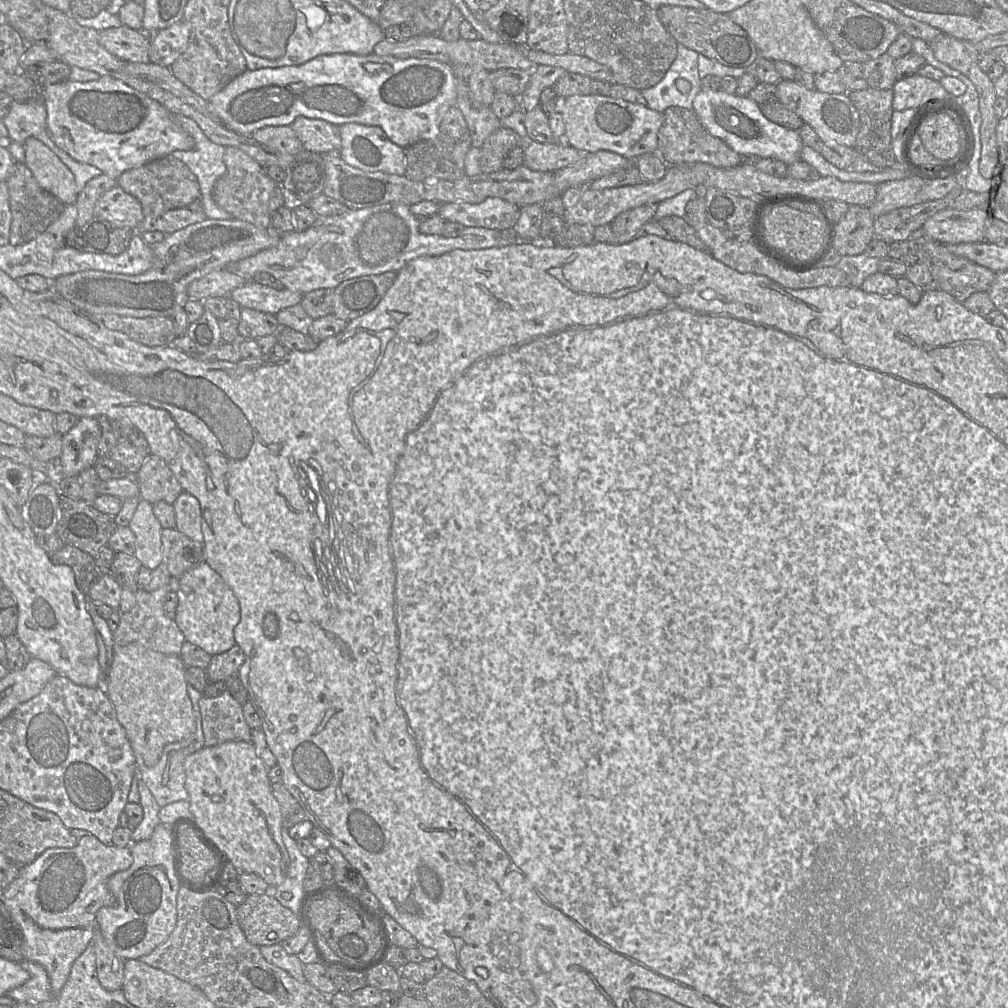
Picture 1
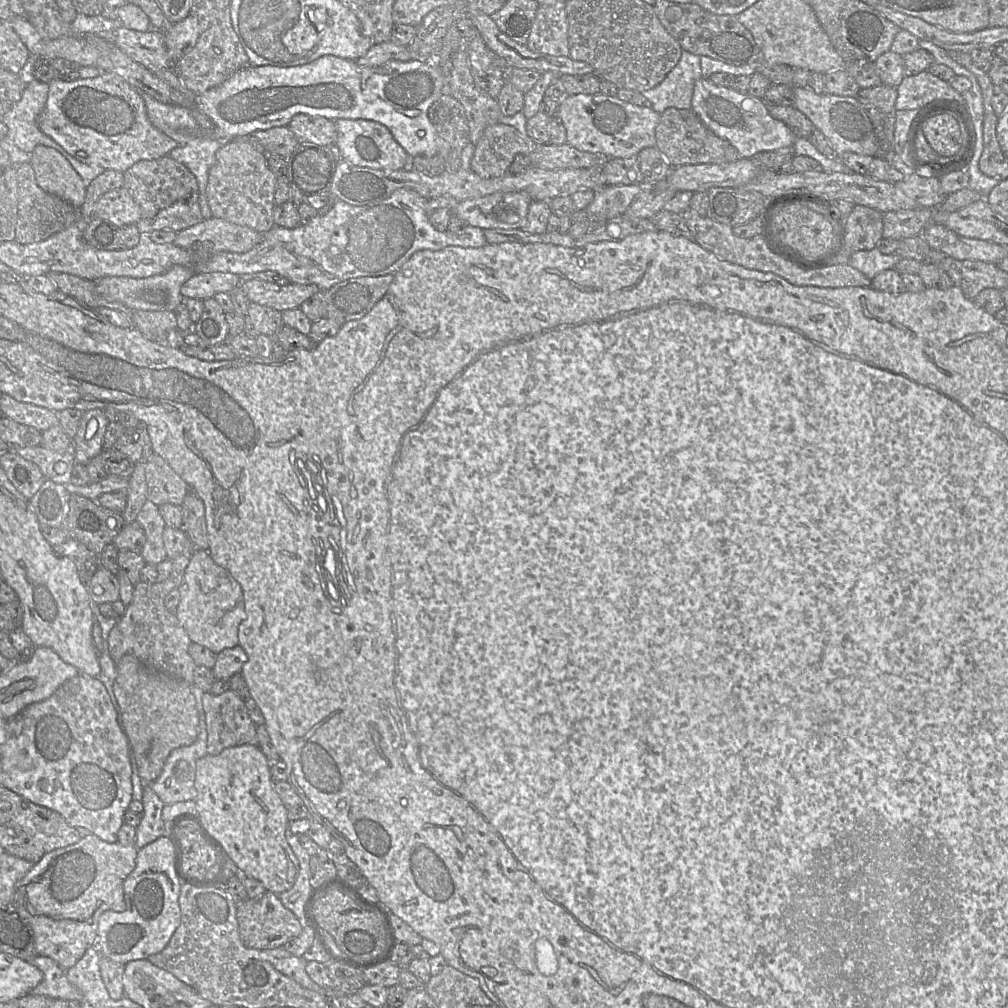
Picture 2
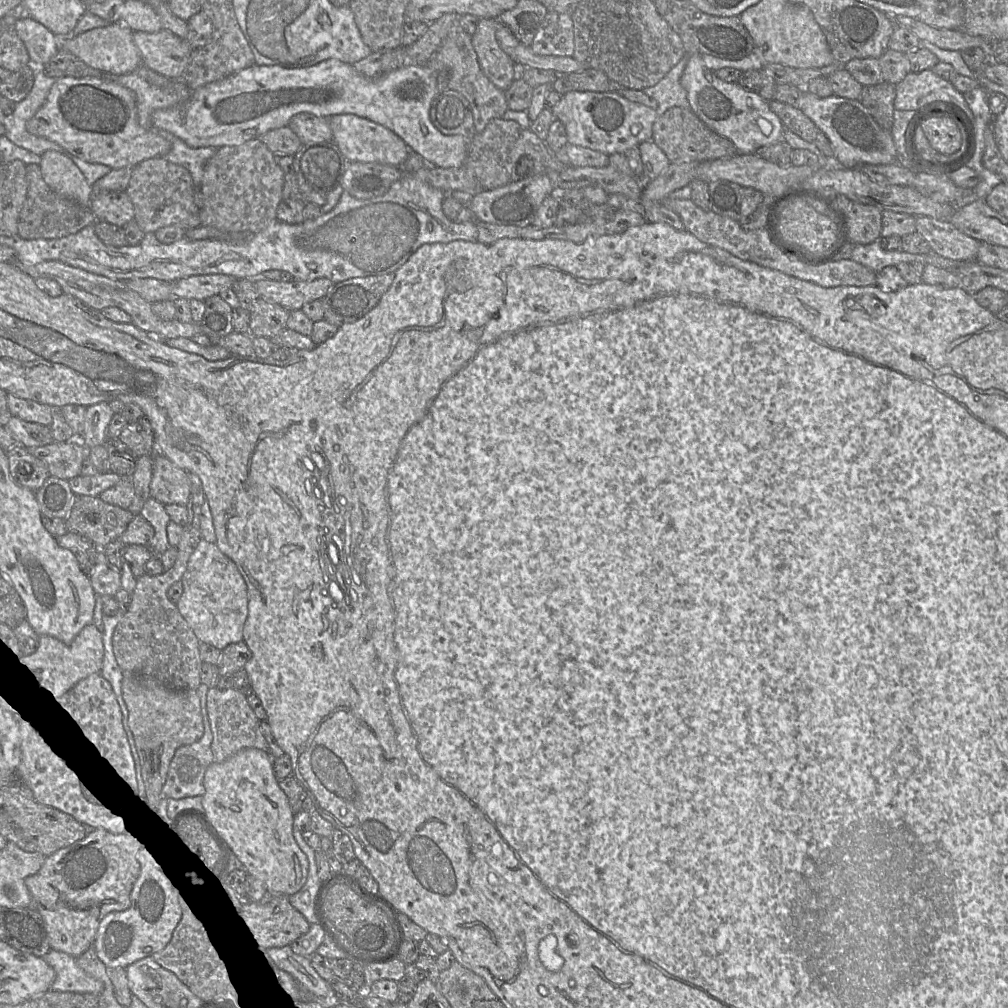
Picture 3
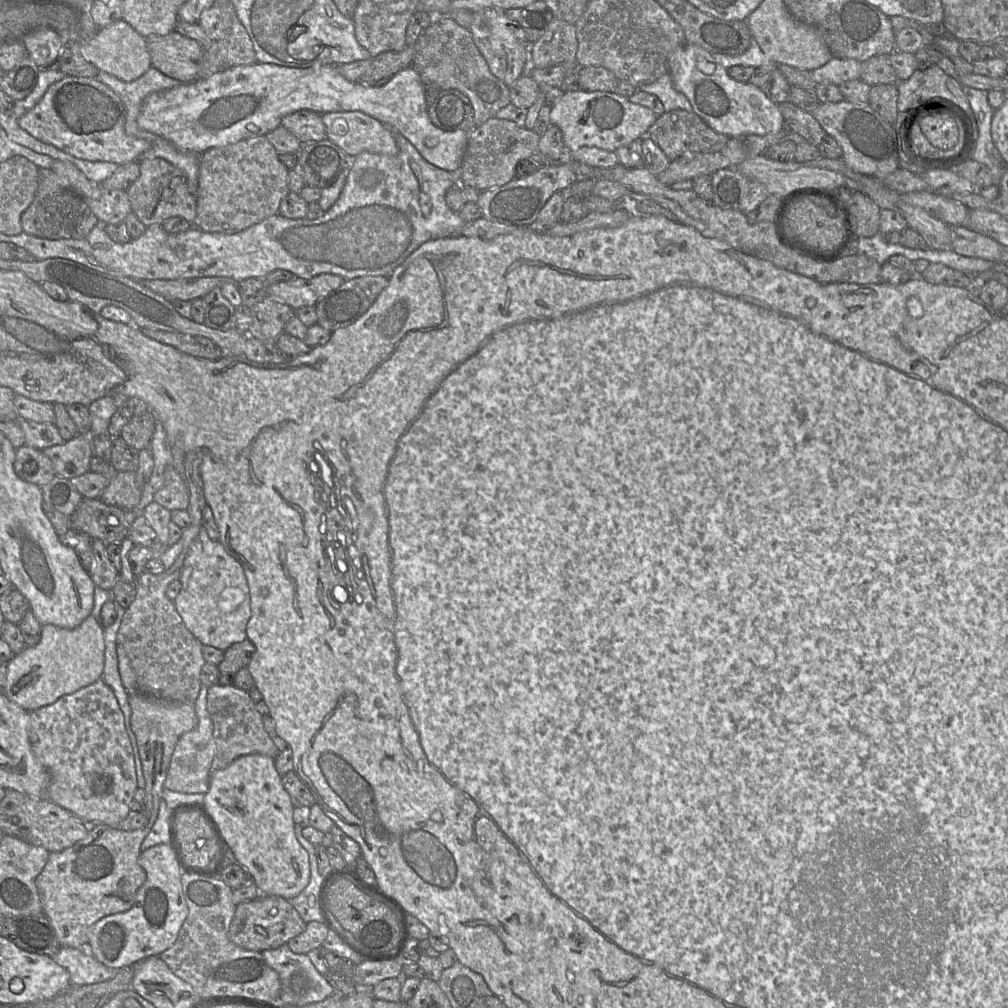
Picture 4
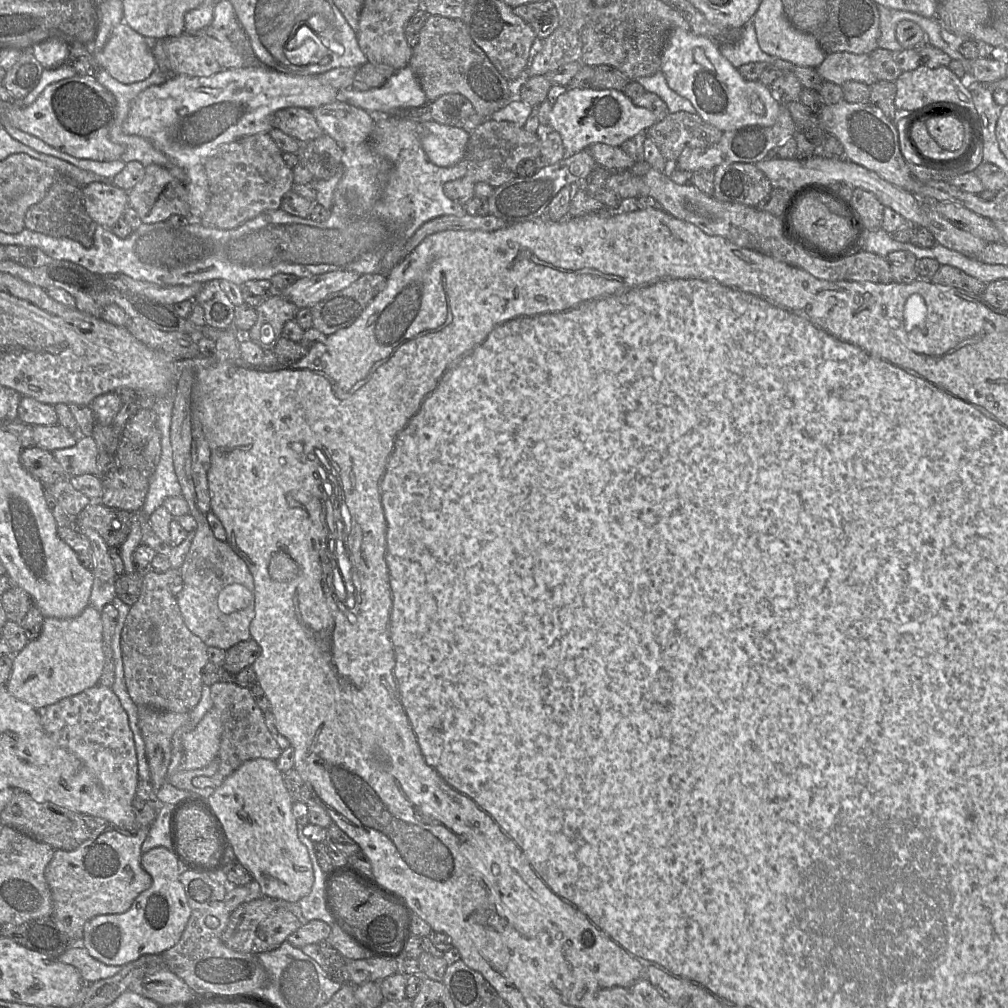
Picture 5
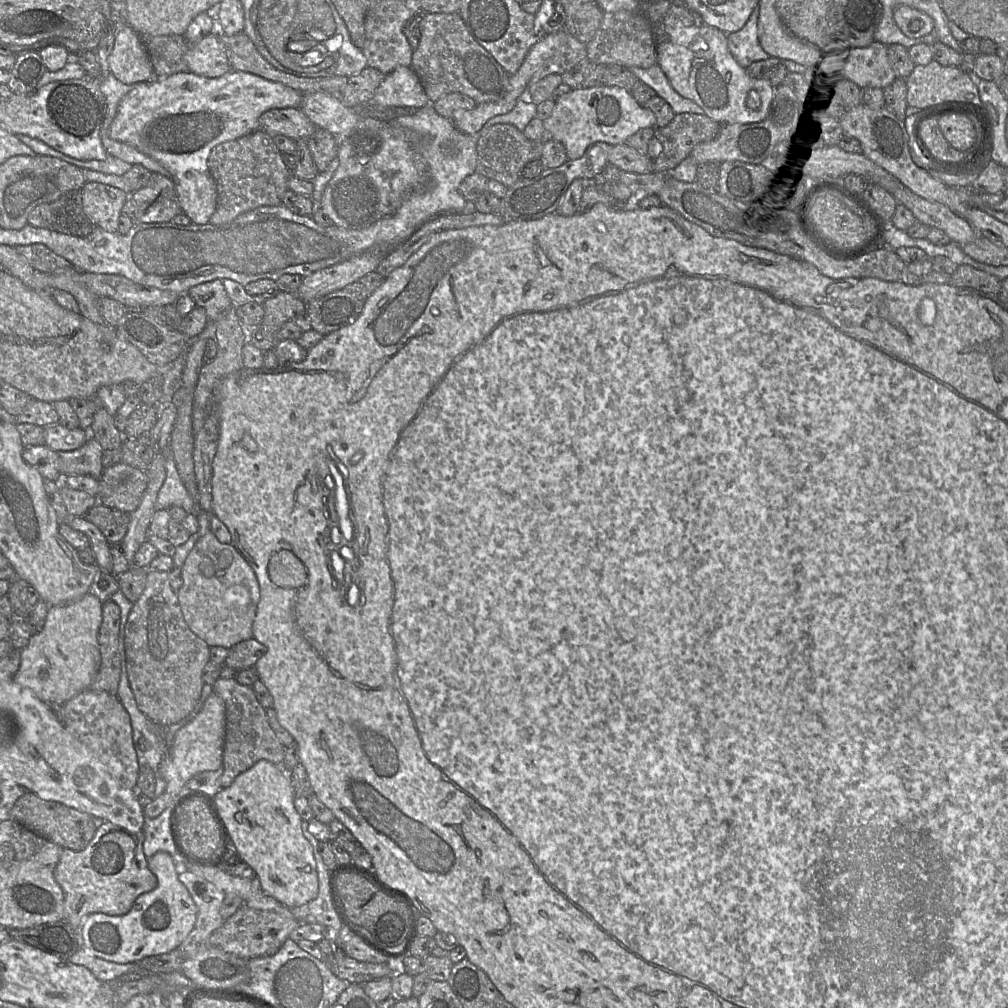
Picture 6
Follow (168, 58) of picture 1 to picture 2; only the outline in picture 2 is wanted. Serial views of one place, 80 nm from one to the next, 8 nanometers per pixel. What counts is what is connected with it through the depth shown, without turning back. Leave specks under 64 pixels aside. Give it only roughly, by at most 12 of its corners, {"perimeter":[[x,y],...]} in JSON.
{"perimeter":[[193,15],[164,33],[173,63],[190,52],[199,37]]}

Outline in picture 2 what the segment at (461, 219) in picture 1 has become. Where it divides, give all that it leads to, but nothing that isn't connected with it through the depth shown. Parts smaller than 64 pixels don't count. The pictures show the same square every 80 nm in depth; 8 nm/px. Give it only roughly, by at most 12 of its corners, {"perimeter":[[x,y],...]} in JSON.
{"perimeter":[[524,191],[459,201],[453,213],[481,229],[518,229],[532,202]]}

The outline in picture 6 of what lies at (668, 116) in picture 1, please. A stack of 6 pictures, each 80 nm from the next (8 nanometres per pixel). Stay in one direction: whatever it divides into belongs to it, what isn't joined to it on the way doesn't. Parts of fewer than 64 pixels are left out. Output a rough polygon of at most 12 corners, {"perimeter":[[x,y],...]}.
{"perimeter":[[676,114],[655,127],[663,145],[654,172],[670,172],[720,124],[706,114]]}

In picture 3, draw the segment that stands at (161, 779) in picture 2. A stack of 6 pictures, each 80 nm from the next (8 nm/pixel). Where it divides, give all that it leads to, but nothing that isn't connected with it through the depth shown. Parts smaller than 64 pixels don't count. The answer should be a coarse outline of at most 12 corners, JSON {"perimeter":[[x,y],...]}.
{"perimeter":[[209,688],[197,689],[204,732],[179,747],[170,762],[164,797],[203,796],[213,763],[206,709]]}

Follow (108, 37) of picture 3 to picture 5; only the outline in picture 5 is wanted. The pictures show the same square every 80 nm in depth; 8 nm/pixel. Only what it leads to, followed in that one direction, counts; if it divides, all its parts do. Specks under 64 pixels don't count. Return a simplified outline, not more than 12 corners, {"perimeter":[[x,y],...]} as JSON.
{"perimeter":[[125,22],[93,54],[124,84],[158,69],[150,40]]}

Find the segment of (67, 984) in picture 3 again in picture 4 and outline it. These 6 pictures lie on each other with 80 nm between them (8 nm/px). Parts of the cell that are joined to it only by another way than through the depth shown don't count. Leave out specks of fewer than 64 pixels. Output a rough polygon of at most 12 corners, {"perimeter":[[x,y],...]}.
{"perimeter":[[80,948],[52,958],[69,972],[71,986],[104,982],[118,972]]}

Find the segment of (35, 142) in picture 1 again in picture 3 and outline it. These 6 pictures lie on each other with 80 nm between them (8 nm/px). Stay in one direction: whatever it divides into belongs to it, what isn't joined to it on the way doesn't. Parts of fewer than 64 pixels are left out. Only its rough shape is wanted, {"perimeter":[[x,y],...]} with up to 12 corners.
{"perimeter":[[48,150],[39,167],[52,190],[90,204],[92,185],[69,158]]}

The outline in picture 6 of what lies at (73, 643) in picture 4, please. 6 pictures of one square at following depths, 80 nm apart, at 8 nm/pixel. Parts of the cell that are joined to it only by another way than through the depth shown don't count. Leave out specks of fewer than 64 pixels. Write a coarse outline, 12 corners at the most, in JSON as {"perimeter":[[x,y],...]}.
{"perimeter":[[103,602],[50,606],[15,682],[61,706],[101,664]]}

